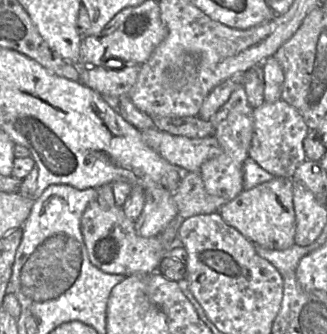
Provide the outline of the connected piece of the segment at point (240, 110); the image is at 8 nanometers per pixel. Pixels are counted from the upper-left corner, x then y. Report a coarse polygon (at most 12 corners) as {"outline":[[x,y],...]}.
{"outline":[[244,86],[209,119],[221,154],[200,174],[208,194],[243,191],[254,133]]}

